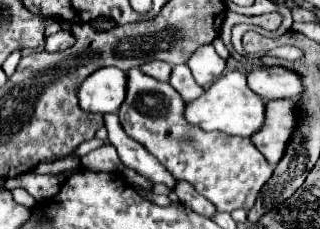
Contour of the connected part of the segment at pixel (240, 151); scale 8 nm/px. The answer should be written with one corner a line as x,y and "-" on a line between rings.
139,69
127,71
127,77
127,97
117,113
125,133
155,155
175,179
193,183
219,211
249,211
275,169
265,161
251,139
221,135
221,131
201,131
201,127
185,123
185,101
173,91
171,83
157,81

